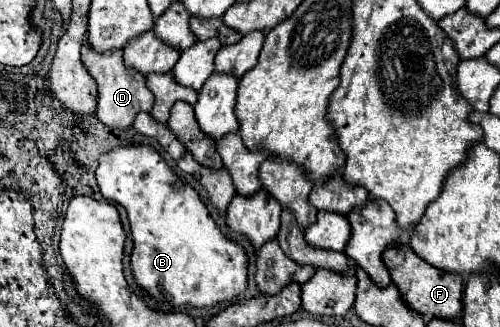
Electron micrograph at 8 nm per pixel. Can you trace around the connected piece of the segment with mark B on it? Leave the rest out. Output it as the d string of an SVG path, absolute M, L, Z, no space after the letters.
M130 145L130 147L118 147L118 149L114 149L114 151L106 153L106 155L102 155L102 157L100 157L100 165L98 165L98 169L96 169L96 183L98 183L98 189L100 189L100 193L102 193L104 199L120 203L120 205L126 209L126 213L128 213L130 229L132 229L132 241L134 241L134 249L132 249L132 255L130 255L132 275L134 275L138 287L144 289L152 299L156 299L158 303L162 303L162 301L172 303L174 307L188 307L188 305L190 305L190 307L202 309L202 307L214 307L216 303L222 303L222 301L232 301L232 299L236 299L238 295L242 295L242 293L246 291L246 287L248 287L248 273L246 273L248 261L246 261L244 249L238 247L234 241L226 239L226 237L220 233L220 229L216 227L214 219L210 217L206 205L200 201L198 193L196 193L188 183L182 183L180 178L152 147L146 147L146 145Z

